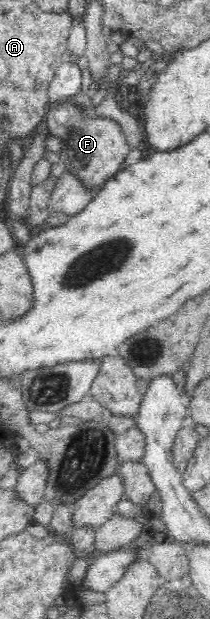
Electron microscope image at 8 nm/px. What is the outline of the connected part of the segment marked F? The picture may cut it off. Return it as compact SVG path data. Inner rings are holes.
M70 99L51 106L46 114L46 119L50 134L59 136L63 141L60 146L60 160L65 163L65 171L77 174L83 179L83 183L87 187L98 190L111 175L124 167L123 162L125 162L130 147L121 132L121 126L115 120L98 116L97 110L92 111L91 109L76 107Z

